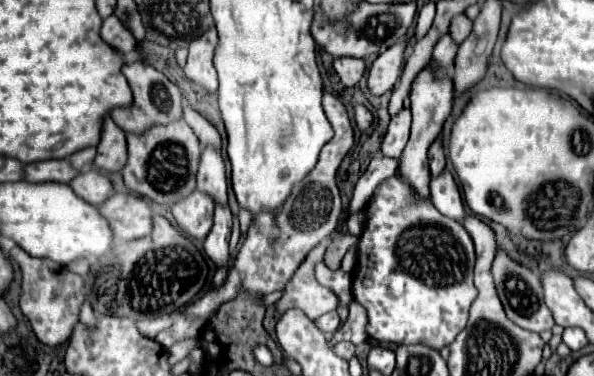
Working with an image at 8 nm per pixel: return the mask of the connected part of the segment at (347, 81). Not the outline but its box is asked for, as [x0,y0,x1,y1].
[333,58,365,88]

